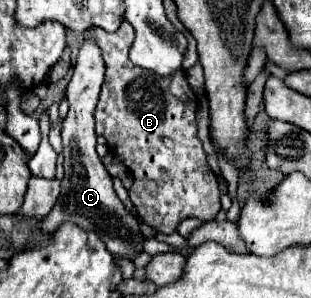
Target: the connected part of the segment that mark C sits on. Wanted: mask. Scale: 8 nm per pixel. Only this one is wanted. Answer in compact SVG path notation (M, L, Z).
M84 38L72 80L66 88L66 98L70 102L70 112L62 122L62 166L64 166L64 180L62 180L62 194L54 206L54 210L42 220L42 230L54 232L56 226L66 222L76 224L84 230L98 234L98 238L106 244L108 252L132 258L136 252L142 252L142 236L138 222L126 212L124 204L116 196L112 188L112 176L106 172L100 156L96 154L96 132L94 132L94 108L98 102L100 86L104 82L104 62L102 52L94 38Z

